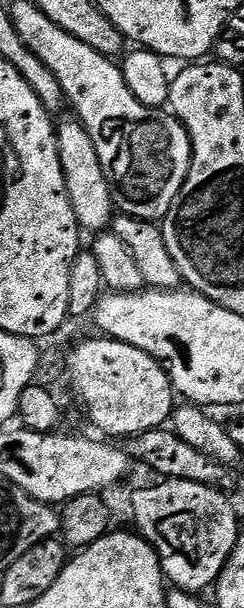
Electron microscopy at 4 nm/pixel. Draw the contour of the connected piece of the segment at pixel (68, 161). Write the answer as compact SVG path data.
M79 121L71 122L59 124L56 137L70 205L85 232L100 233L111 224L114 218L112 187L104 176L102 161L98 157L98 149L94 149L94 141L88 136L88 130Z

